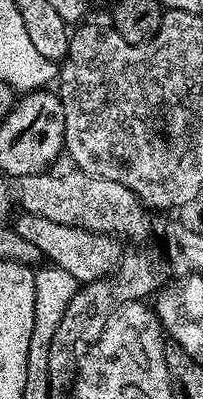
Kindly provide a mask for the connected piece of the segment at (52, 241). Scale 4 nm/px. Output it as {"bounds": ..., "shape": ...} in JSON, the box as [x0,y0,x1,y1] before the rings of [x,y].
{"bounds":[16,214,120,284],"shape":[[[23,214],[21,218],[22,220],[16,223],[20,237],[36,245],[42,253],[43,260],[64,269],[64,273],[72,273],[72,277],[76,277],[79,284],[107,278],[120,262],[117,238],[100,235],[96,231],[86,231],[82,227],[60,225],[56,221],[48,221],[39,215]]]}

